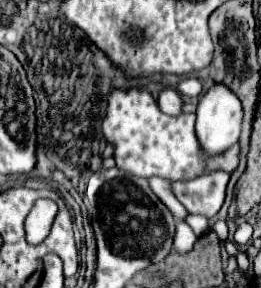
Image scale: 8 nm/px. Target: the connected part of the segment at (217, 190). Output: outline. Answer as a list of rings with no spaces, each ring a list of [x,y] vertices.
[[[214,171],[212,175],[202,175],[200,179],[172,183],[172,193],[188,209],[188,213],[198,213],[212,219],[224,203],[228,179],[228,173]]]

